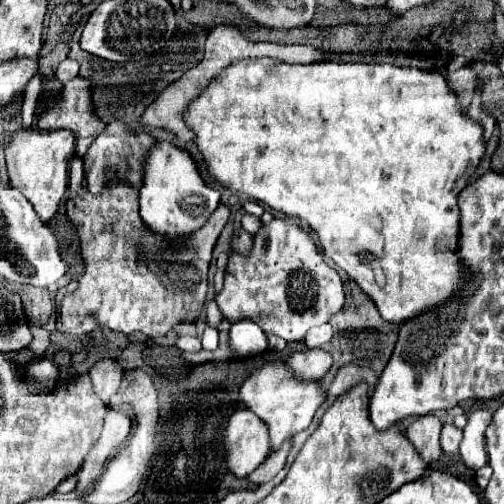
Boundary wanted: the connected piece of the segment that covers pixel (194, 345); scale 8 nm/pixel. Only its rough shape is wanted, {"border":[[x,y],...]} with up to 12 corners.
{"border":[[180,336],[178,348],[184,352],[200,352],[200,340]]}

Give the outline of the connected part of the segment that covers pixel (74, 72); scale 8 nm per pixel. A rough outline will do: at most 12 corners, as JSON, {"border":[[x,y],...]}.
{"border":[[62,60],[56,80],[68,84],[78,76],[78,62]]}

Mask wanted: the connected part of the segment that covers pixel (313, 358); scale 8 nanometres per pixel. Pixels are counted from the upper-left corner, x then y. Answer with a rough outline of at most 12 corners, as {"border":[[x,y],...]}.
{"border":[[324,350],[296,352],[286,364],[296,378],[318,380],[332,366]]}

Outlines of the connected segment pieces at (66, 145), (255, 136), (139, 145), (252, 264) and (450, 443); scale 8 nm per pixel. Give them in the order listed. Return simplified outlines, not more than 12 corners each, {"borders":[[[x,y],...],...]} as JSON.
{"borders":[[[20,130],[10,186],[48,222],[68,186],[74,134]],[[248,58],[224,188],[406,322],[460,282],[482,128],[438,72]],[[112,122],[84,156],[92,194],[106,188],[106,170],[142,188],[144,158],[154,138]],[[276,218],[230,254],[216,304],[286,342],[342,308],[302,226]],[[444,424],[440,436],[442,450],[456,454],[462,430]]]}

